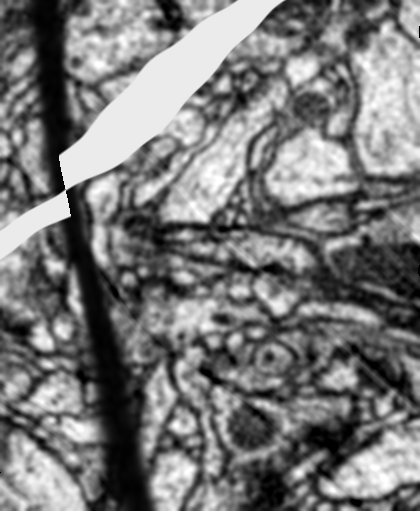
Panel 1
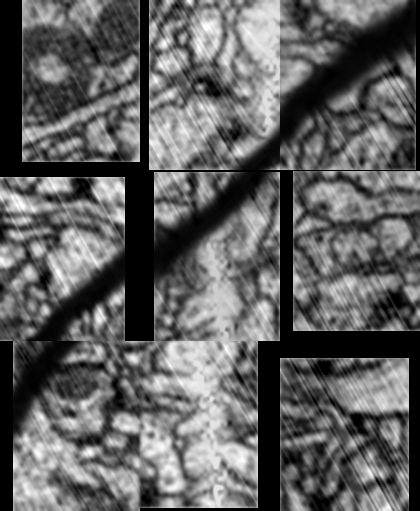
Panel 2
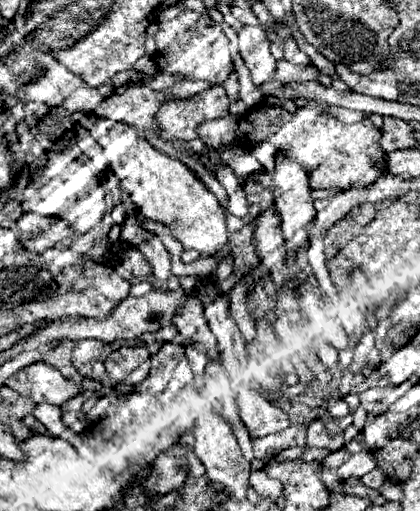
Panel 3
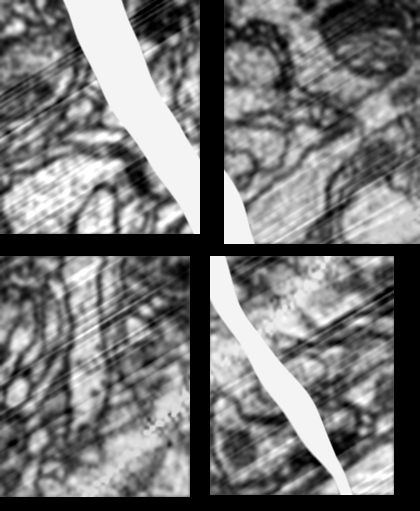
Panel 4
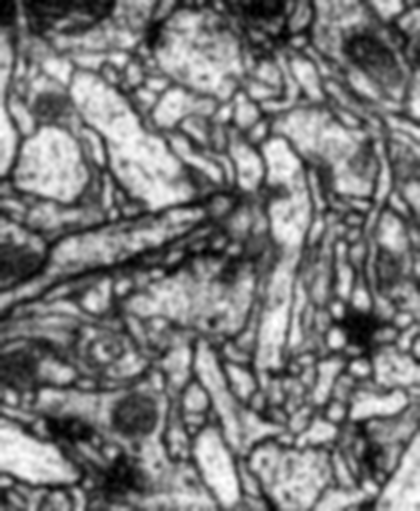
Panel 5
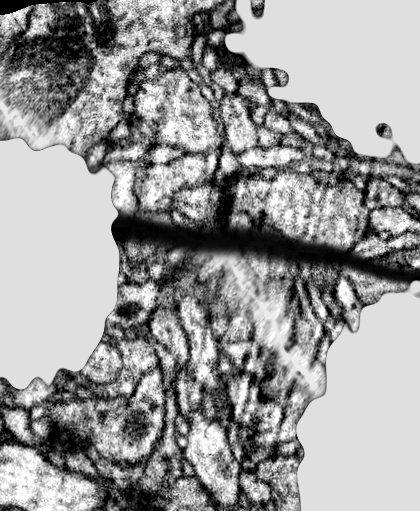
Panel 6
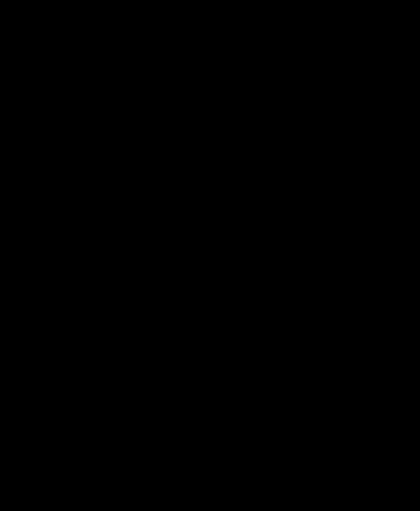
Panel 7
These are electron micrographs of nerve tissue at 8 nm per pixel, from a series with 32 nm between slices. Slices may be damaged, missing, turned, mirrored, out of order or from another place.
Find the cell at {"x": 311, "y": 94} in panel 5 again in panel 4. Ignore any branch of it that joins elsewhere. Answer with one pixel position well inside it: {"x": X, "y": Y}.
{"x": 76, "y": 114}

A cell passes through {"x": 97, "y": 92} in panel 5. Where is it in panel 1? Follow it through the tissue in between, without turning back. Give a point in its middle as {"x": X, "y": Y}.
{"x": 203, "y": 190}

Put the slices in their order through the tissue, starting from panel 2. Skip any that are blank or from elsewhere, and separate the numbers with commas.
2, 3, 6, 4, 1, 5

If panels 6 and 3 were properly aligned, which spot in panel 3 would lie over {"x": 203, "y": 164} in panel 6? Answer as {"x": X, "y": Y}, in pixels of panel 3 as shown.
{"x": 224, "y": 97}

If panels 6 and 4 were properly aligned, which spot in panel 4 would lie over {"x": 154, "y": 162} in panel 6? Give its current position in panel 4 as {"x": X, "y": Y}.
{"x": 266, "y": 126}

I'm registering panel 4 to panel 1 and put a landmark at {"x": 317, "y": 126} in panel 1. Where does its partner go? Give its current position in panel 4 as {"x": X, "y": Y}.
{"x": 385, "y": 173}

